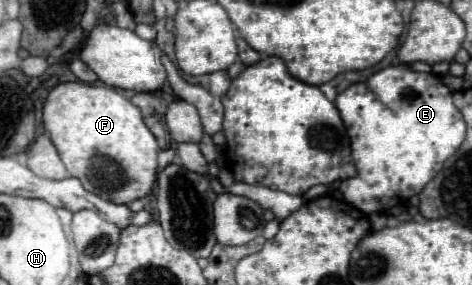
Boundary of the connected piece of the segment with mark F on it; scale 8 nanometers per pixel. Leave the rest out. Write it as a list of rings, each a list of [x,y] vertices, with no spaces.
[[[81,81],[62,82],[47,95],[43,107],[43,127],[53,139],[53,145],[59,151],[61,161],[65,163],[71,177],[77,177],[83,187],[99,197],[117,203],[129,205],[135,199],[143,199],[155,191],[157,181],[157,139],[145,125],[139,107],[131,103],[136,92],[109,87],[101,82],[95,84]]]

